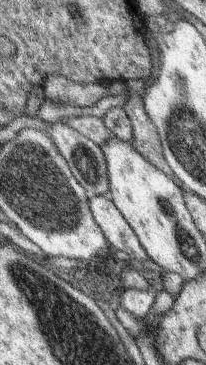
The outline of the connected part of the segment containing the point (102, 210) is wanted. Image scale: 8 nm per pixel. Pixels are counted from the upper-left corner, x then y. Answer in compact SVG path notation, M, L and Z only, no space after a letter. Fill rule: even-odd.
M95 196L91 198L90 205L95 219L103 228L114 250L122 250L127 253L132 263L137 266L147 260L148 255L138 237L128 226L127 218L111 196Z

